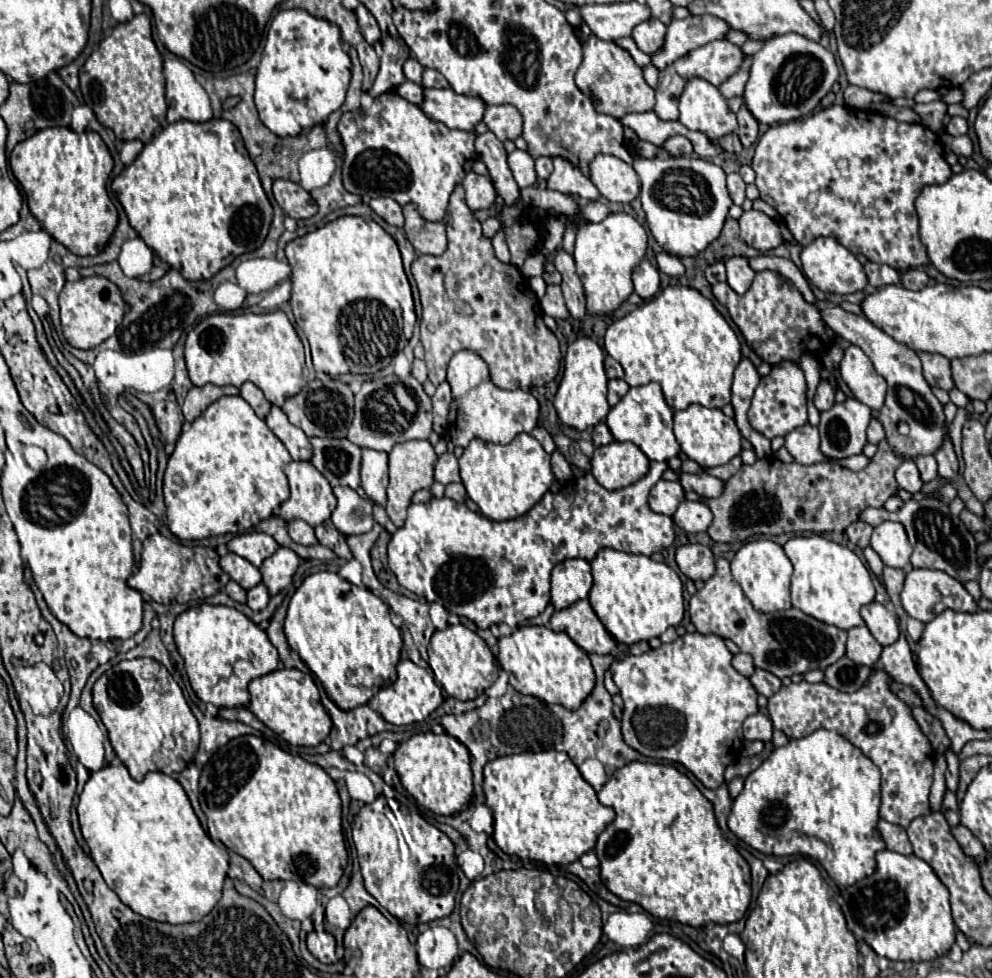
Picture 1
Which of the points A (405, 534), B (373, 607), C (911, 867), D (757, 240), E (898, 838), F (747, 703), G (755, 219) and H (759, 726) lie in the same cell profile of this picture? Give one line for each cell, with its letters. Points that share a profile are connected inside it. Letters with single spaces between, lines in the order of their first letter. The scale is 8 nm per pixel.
A
B
C
D G
E
F
H

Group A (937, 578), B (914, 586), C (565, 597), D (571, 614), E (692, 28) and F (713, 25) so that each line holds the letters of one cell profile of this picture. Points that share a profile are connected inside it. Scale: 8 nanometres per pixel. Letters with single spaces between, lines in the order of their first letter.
A B
C
D
E F

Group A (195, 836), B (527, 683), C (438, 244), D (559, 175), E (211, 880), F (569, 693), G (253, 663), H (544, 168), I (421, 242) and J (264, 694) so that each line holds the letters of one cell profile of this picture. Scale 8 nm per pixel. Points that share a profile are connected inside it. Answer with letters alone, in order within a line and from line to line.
A E
B F
C I
D
G
H
J

